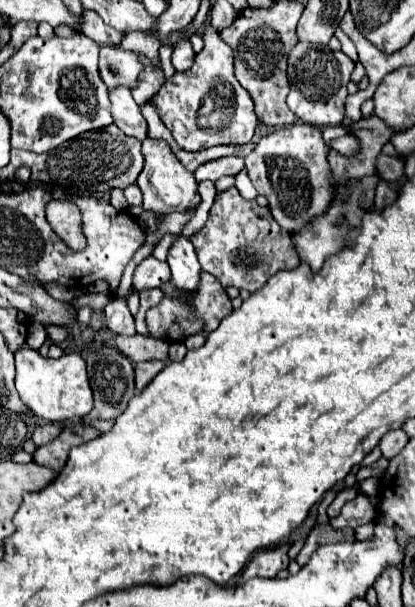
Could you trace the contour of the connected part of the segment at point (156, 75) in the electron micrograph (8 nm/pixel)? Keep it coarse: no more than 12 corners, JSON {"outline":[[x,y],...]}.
{"outline":[[144,56],[144,72],[132,90],[139,106],[149,102],[164,84],[160,66],[152,68]]}

